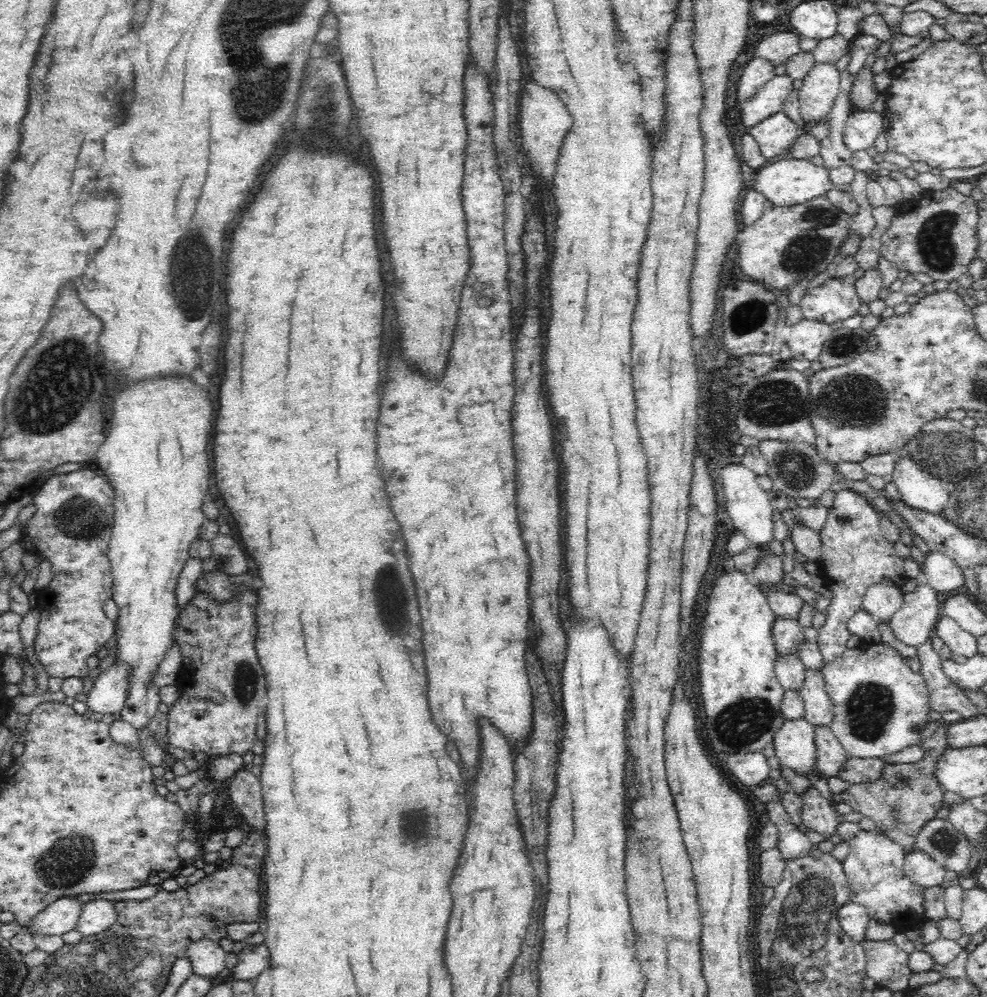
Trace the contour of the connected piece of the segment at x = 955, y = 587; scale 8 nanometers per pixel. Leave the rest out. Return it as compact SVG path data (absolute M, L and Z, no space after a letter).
M930 551L926 554L923 573L926 584L937 590L943 597L965 592L961 569L955 564L953 558L942 552Z

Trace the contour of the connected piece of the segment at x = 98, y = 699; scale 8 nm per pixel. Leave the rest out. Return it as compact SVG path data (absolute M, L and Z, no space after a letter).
M114 662L94 681L87 694L86 704L94 715L116 714L123 709L127 701L127 690L130 686L130 666Z

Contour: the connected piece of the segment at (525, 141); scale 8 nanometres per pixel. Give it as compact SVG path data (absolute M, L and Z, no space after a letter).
M532 79L524 86L520 99L521 145L524 146L532 172L540 178L546 190L550 190L550 186L546 184L553 184L559 152L564 144L564 138L568 138L568 132L572 130L572 122L574 120L569 115L568 109L552 90L539 86Z

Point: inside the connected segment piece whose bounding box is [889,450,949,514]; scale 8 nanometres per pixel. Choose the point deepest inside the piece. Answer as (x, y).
(919, 490)

